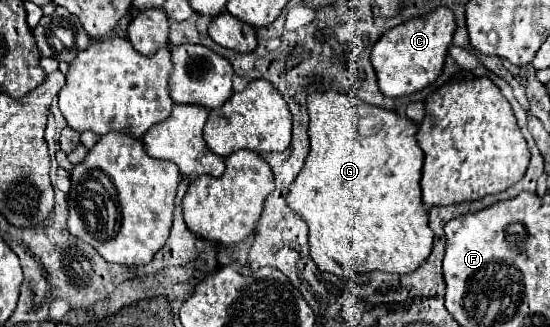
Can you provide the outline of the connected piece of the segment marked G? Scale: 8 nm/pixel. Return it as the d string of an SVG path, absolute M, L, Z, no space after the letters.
M344 91L312 93L308 97L308 113L310 153L286 199L290 209L298 213L310 229L308 243L312 261L320 271L338 277L370 273L376 269L388 273L416 271L430 255L434 241L434 233L428 227L428 213L420 195L420 171L424 153L414 139L418 123L408 117L400 117L394 111L364 103Z

